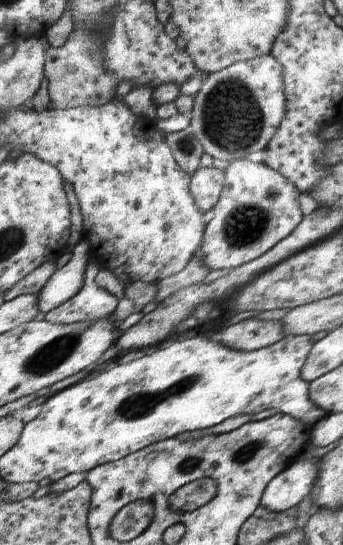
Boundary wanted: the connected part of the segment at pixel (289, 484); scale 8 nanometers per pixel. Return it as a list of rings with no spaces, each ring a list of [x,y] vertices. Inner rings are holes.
[[[316,458],[294,463],[268,483],[262,495],[262,507],[278,513],[298,506],[303,497],[312,491],[316,479],[318,479]]]

